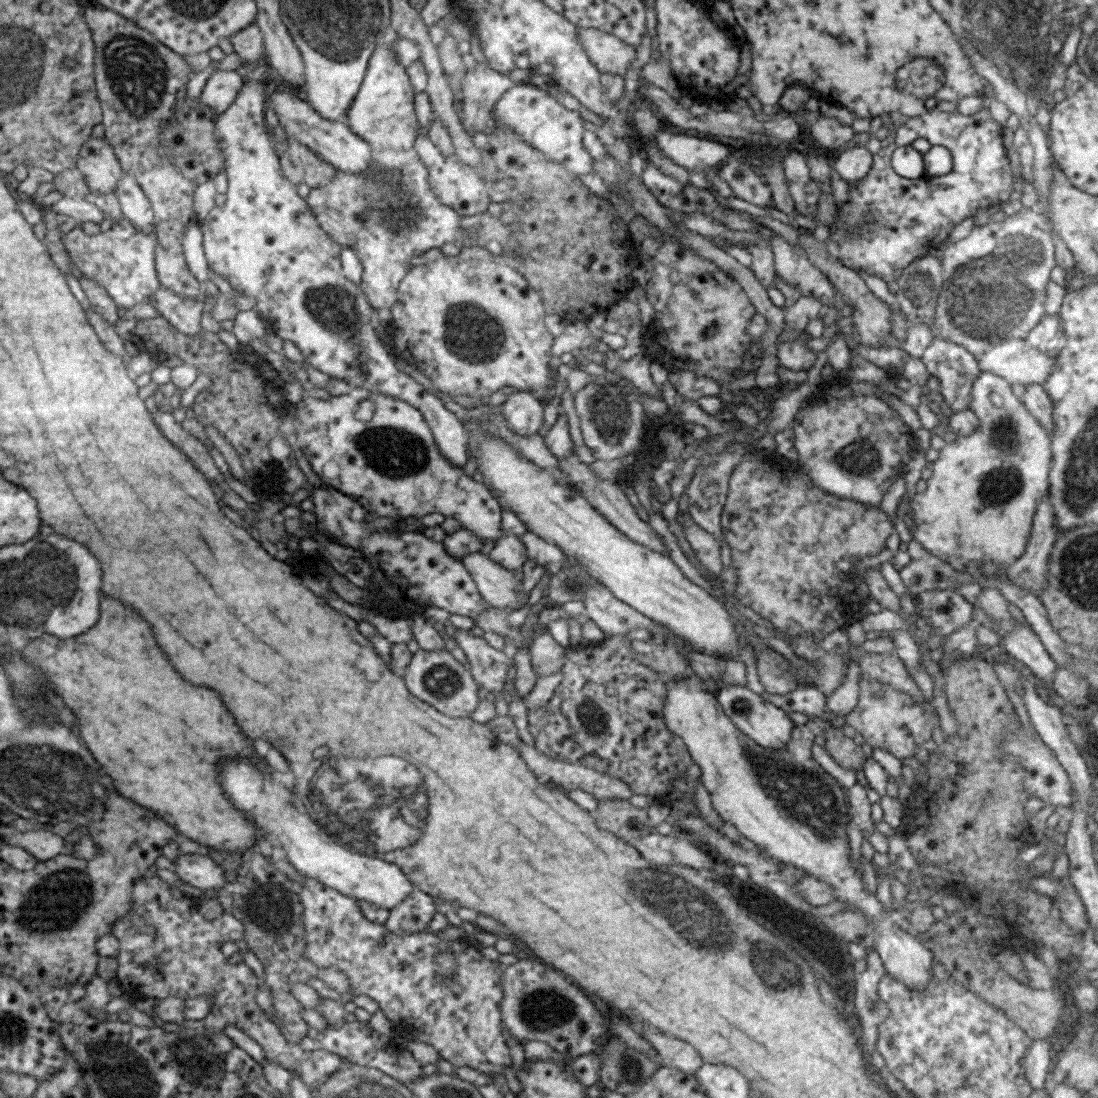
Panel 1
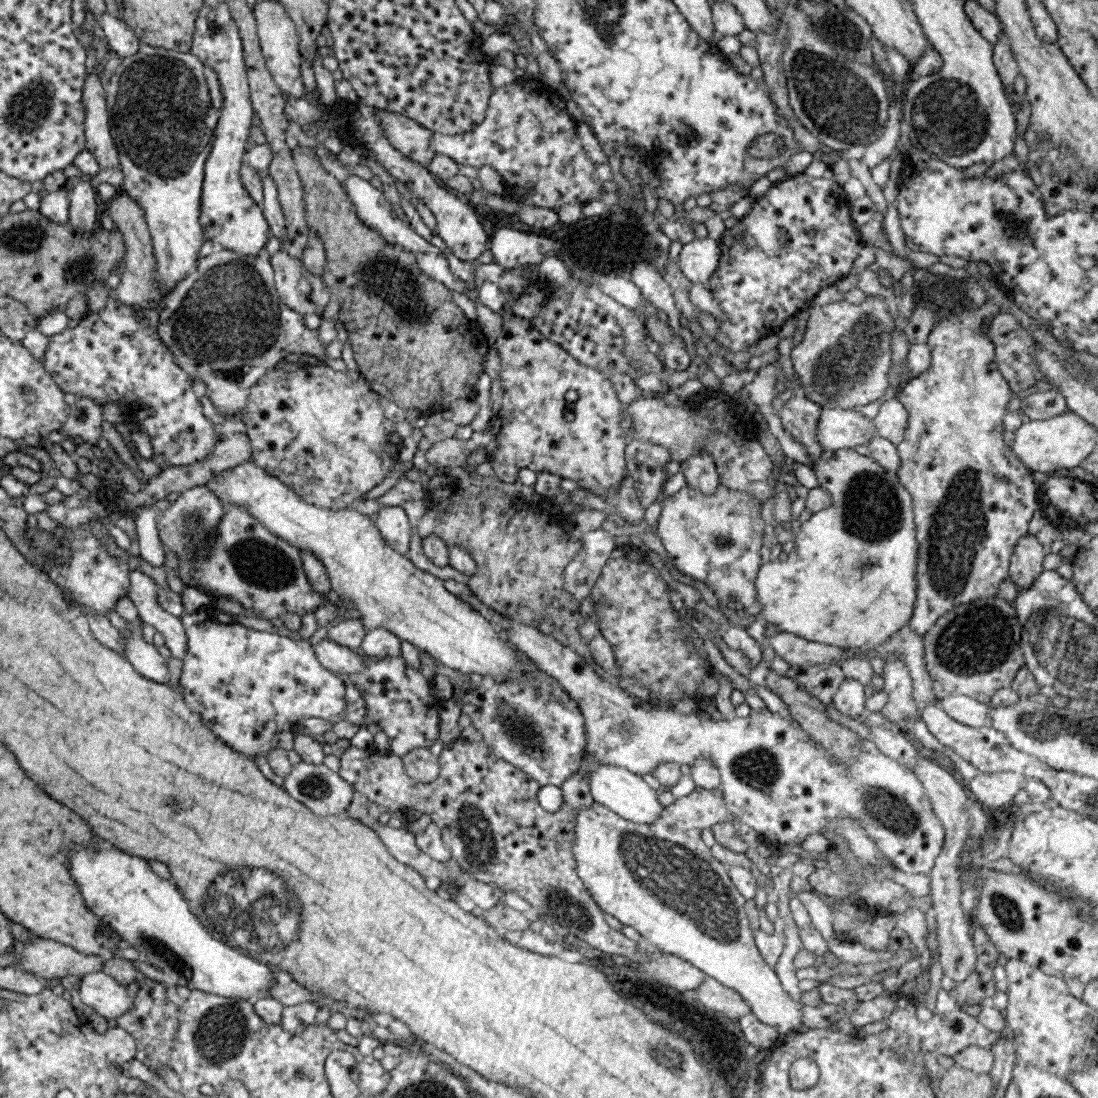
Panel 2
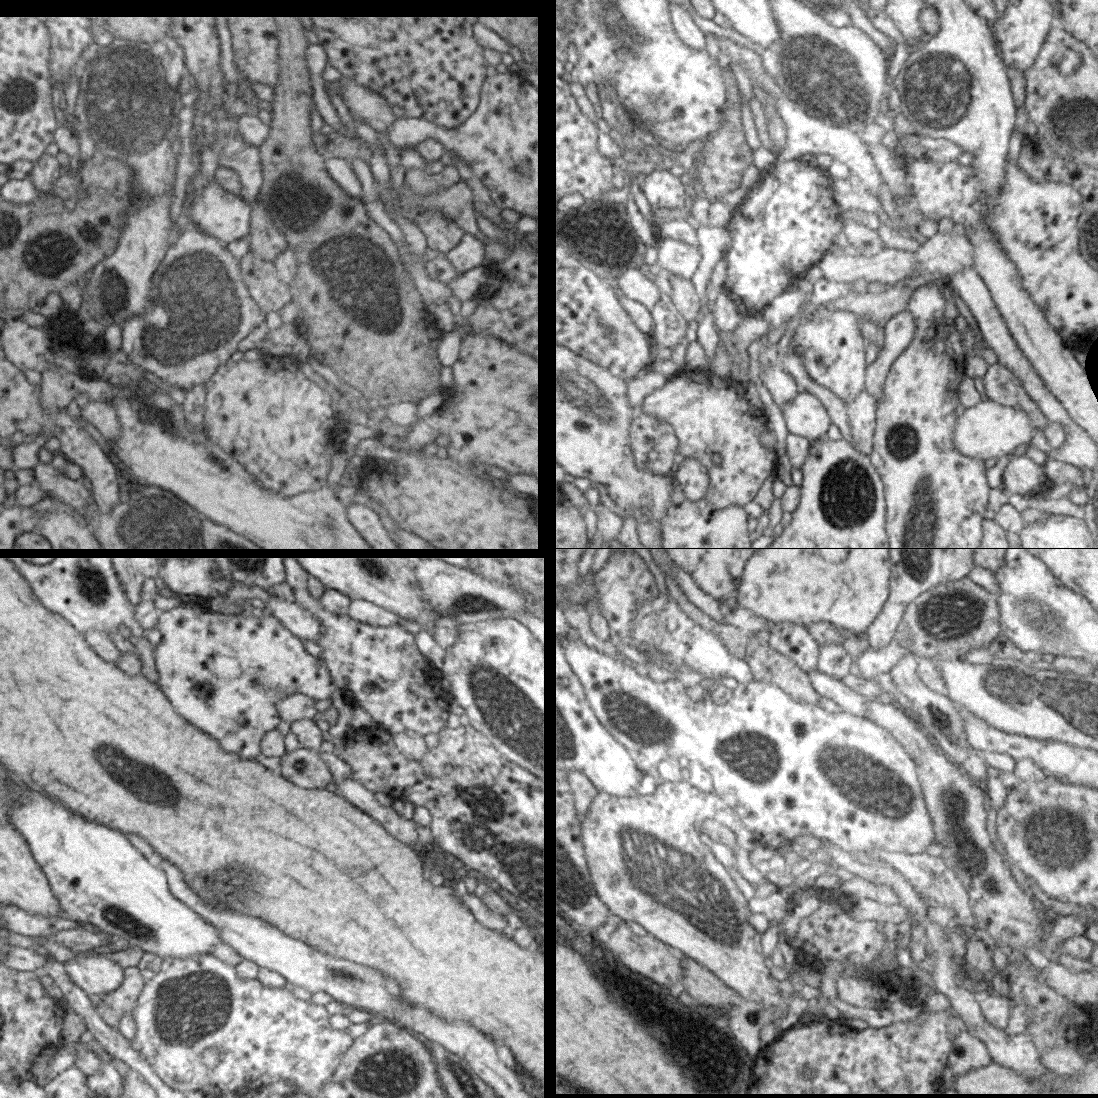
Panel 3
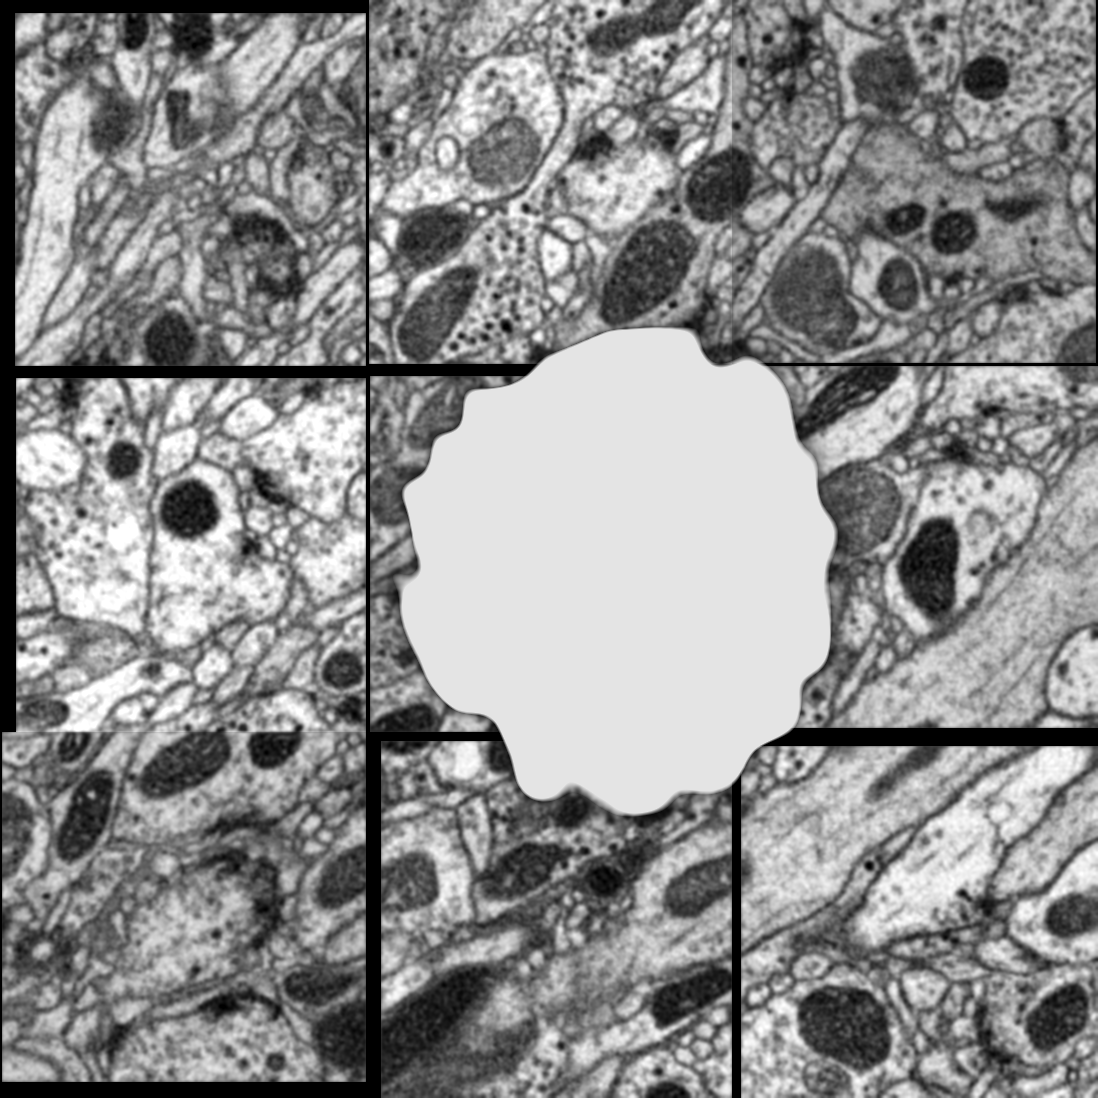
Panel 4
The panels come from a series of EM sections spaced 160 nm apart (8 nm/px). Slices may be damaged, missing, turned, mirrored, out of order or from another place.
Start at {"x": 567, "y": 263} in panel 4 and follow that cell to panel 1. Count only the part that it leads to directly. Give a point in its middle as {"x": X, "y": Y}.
{"x": 695, "y": 154}

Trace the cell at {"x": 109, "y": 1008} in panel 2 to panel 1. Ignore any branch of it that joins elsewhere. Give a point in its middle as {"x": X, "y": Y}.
{"x": 202, "y": 872}

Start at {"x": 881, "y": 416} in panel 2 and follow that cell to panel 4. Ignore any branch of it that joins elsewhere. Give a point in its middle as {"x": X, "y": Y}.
{"x": 176, "y": 447}

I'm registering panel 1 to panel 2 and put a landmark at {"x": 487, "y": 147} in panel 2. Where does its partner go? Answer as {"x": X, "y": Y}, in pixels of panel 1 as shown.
{"x": 646, "y": 53}

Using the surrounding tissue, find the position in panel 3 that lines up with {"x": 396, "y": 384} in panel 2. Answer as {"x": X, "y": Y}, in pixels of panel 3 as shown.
{"x": 350, "y": 371}

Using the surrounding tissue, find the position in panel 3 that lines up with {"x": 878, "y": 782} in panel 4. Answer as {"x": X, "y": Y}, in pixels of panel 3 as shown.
{"x": 154, "y": 780}

